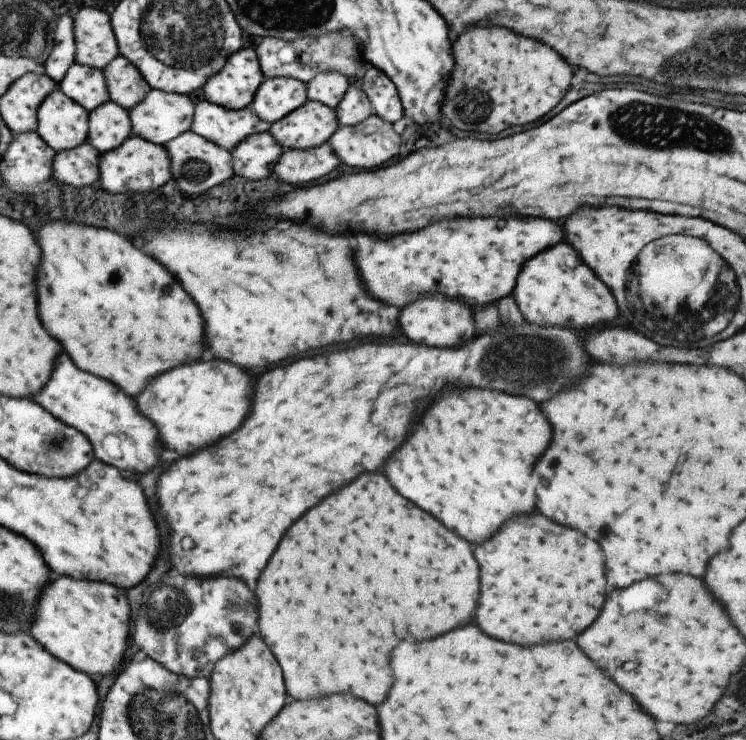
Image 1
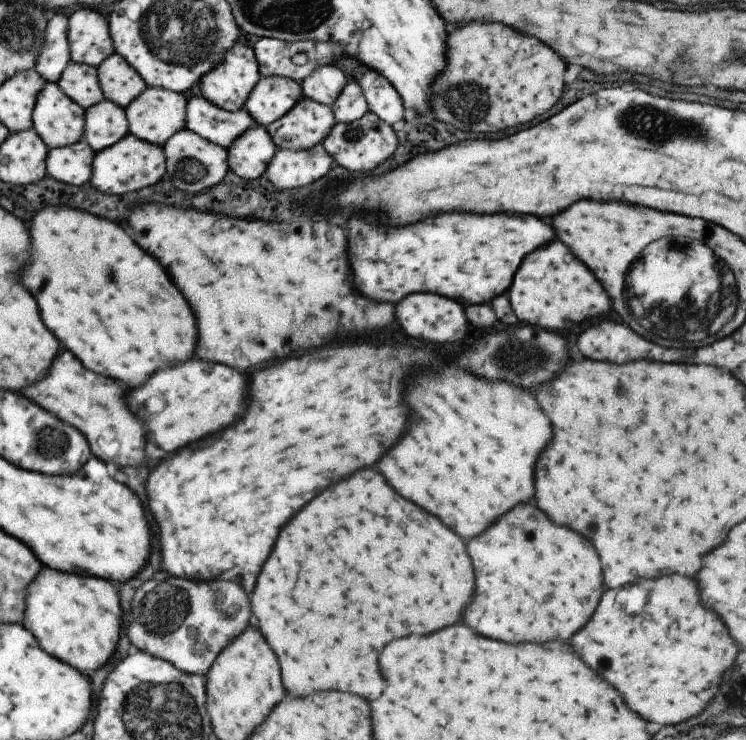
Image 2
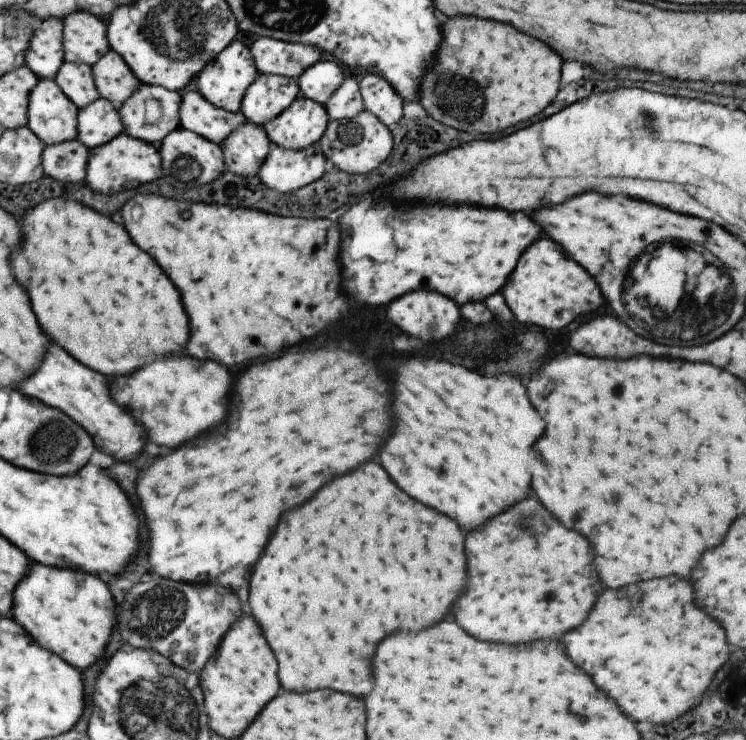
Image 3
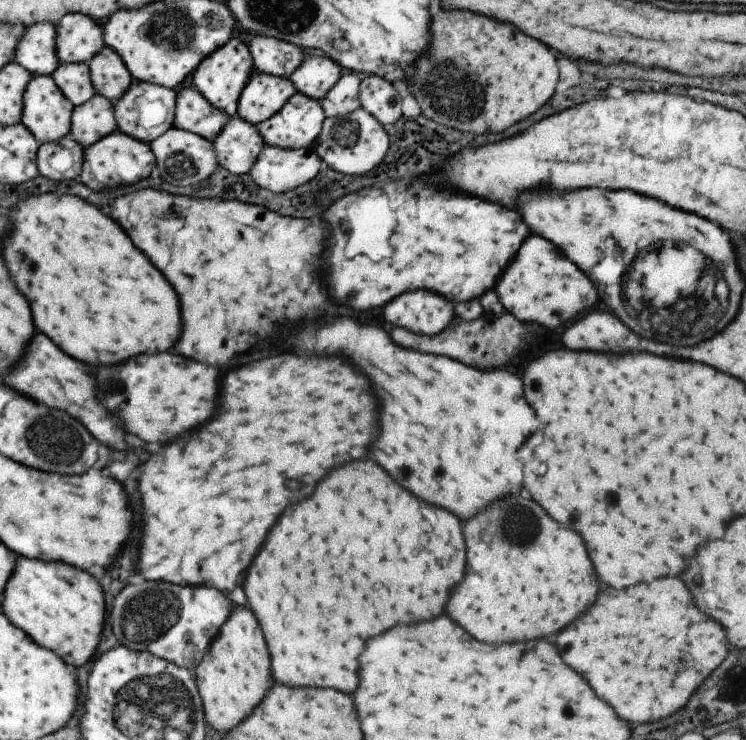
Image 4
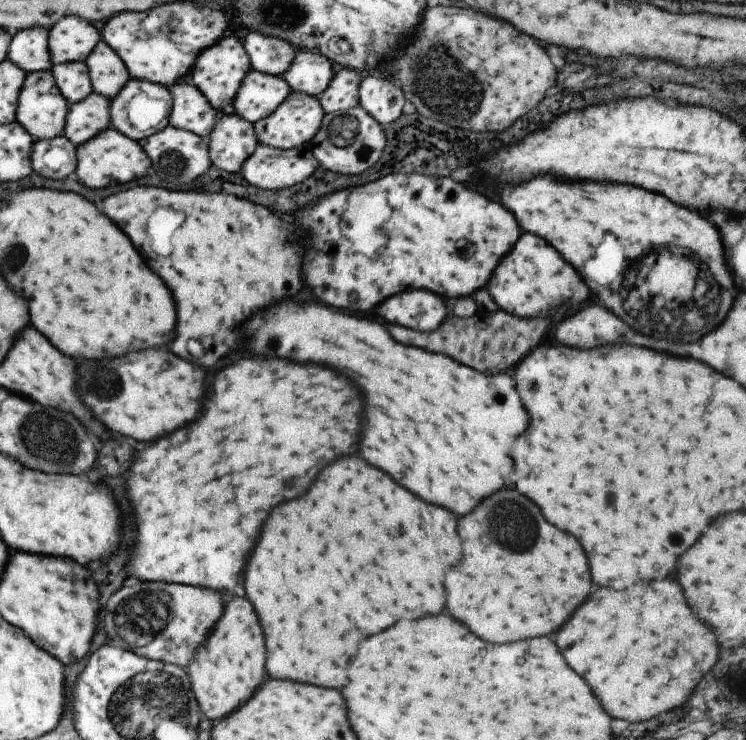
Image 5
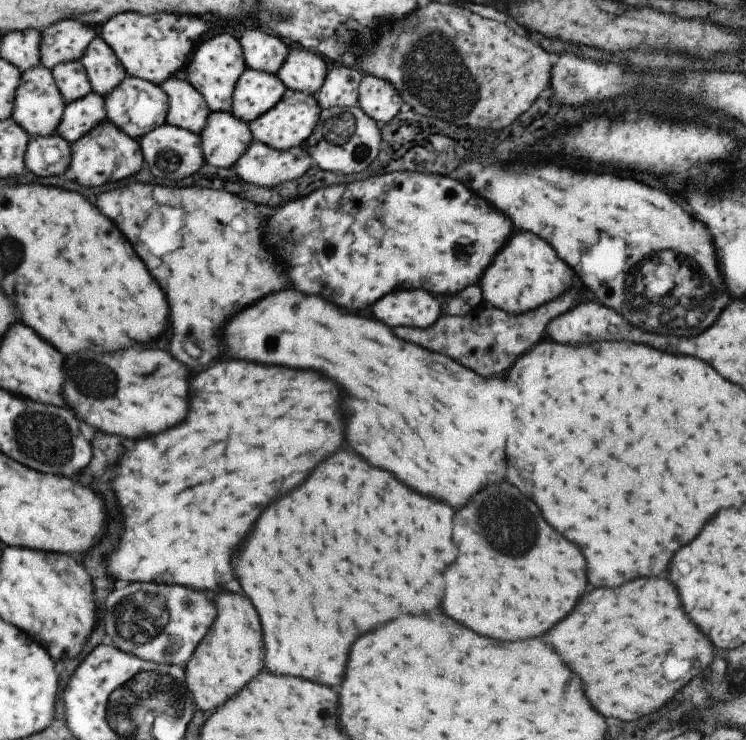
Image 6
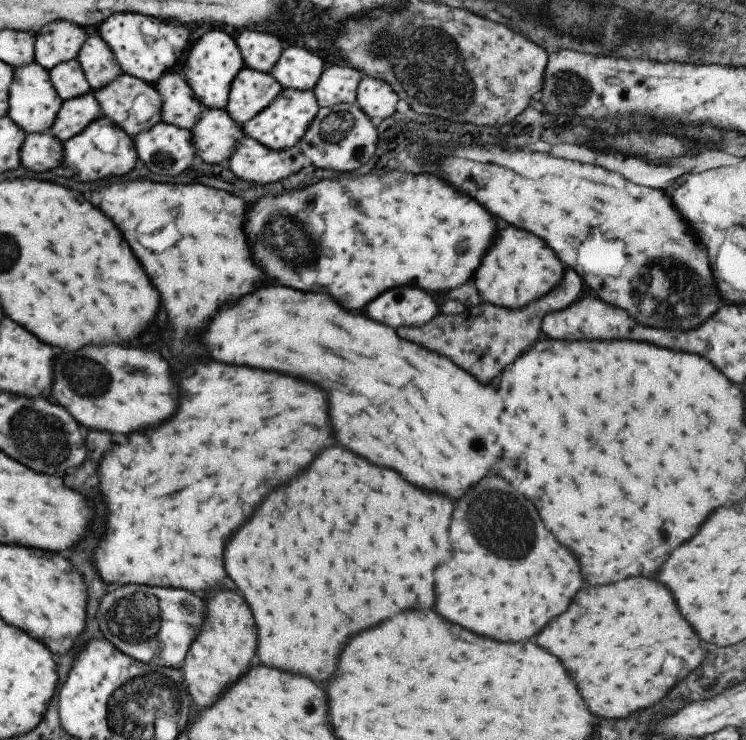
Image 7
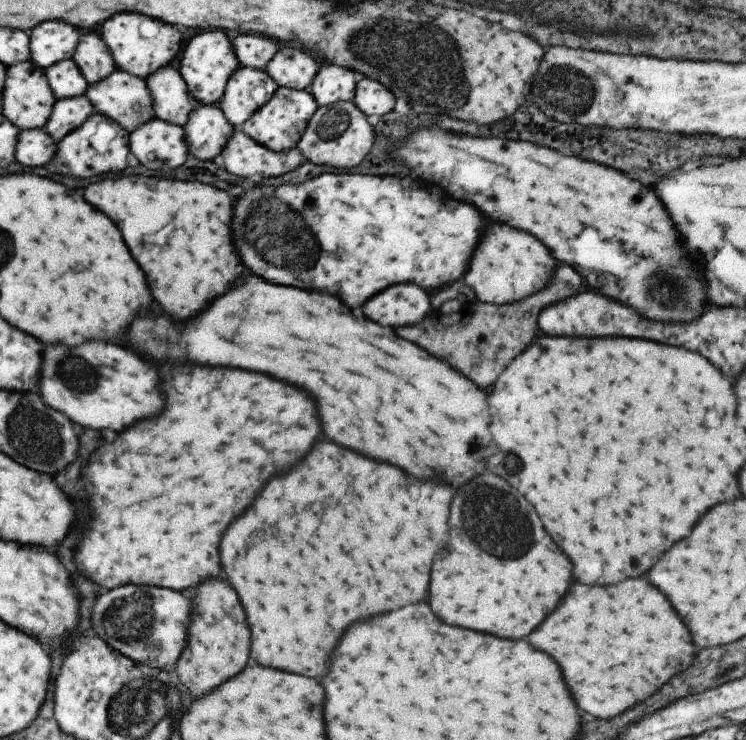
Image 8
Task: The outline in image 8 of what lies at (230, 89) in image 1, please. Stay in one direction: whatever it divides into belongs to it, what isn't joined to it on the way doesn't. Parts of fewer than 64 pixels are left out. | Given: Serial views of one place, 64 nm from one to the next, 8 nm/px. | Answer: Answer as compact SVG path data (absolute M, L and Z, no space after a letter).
M209 30L195 34L191 40L183 43L174 65L185 81L189 94L199 105L209 106L209 104L217 105L221 100L225 84L233 74L233 70L239 66L239 62L235 58L233 46L227 36L219 30Z

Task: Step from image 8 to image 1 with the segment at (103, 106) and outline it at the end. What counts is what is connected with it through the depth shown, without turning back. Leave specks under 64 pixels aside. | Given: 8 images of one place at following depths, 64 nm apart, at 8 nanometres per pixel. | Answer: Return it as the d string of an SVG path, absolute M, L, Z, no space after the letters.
M149 89L145 98L128 110L131 122L131 135L135 135L155 145L164 146L166 142L173 140L175 136L190 130L193 106L195 106L194 98L188 95Z

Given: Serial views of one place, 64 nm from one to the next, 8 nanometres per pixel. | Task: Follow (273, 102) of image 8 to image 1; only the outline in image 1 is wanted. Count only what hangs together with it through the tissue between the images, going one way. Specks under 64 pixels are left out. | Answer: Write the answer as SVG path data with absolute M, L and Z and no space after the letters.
M307 100L287 116L271 123L268 132L283 150L305 150L326 143L337 128L334 109Z

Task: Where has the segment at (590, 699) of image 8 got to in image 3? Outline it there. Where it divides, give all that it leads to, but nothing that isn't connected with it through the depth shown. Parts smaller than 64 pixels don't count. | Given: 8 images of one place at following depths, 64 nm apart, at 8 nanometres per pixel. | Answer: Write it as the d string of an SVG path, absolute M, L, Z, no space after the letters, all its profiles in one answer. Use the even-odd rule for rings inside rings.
M677 576L633 584L627 588L627 596L619 596L617 590L603 590L587 618L561 636L561 644L571 662L583 672L589 672L593 684L605 692L627 718L633 716L631 720L635 722L653 724L671 722L691 710L691 706L699 702L699 696L707 688L713 672L729 654L723 628L693 604L689 582ZM635 600L639 612L633 612Z

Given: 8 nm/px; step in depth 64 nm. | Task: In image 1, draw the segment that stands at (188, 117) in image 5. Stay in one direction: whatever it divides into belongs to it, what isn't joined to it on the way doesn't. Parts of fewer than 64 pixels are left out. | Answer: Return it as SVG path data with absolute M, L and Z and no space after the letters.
M198 96L194 101L190 131L225 150L233 150L251 134L269 130L270 125L259 120L248 107L227 110Z

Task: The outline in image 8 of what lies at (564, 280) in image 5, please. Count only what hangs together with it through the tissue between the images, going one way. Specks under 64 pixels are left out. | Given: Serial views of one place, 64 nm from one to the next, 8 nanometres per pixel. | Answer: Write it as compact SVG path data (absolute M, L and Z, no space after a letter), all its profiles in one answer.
M487 224L461 280L474 292L476 302L510 305L544 289L555 268L543 244L527 232L513 230L505 224Z

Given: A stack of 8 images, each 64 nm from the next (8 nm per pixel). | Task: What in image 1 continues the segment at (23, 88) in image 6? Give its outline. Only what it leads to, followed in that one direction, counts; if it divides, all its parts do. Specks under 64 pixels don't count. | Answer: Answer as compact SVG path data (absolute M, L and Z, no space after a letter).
M61 89L53 90L37 108L37 128L35 131L39 138L42 138L43 142L55 152L73 150L86 141L89 128L87 113L79 104L67 98Z

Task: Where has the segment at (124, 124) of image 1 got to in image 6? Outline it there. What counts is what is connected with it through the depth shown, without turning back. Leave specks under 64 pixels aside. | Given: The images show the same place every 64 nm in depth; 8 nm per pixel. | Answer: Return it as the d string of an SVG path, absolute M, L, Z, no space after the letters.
M91 91L79 100L66 103L54 134L71 144L106 120L102 96Z

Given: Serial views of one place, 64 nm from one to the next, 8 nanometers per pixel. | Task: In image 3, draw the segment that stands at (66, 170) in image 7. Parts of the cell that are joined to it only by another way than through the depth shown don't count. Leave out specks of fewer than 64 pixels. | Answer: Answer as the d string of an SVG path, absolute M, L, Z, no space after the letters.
M125 133L115 136L103 146L89 149L87 156L87 166L85 166L85 178L83 182L93 190L93 192L119 192L125 188L135 188L143 182L151 182L159 178L161 174L161 156L158 149L147 142L135 139Z

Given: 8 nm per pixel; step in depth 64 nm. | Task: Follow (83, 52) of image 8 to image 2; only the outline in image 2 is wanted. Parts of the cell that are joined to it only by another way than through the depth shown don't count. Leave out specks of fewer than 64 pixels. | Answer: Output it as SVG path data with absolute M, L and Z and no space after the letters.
M115 52L96 66L96 70L103 96L121 108L135 100L147 87L135 70Z

